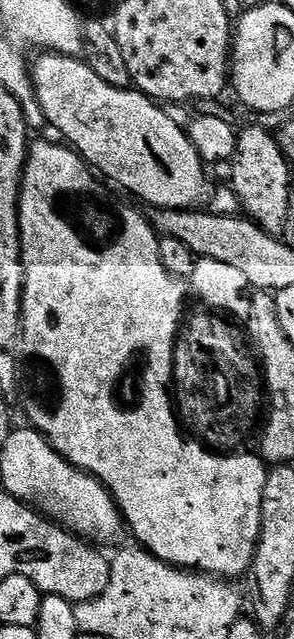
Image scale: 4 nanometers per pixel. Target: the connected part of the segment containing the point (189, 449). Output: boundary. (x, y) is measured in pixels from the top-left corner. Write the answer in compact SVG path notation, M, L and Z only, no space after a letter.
M63 143L60 144L46 144L42 148L42 156L32 154L25 160L24 174L20 177L20 198L18 201L20 254L24 264L24 285L22 295L18 300L18 312L28 316L28 340L32 340L32 344L36 344L36 352L44 352L44 356L48 356L48 360L52 360L52 364L56 364L56 368L60 368L60 376L64 376L64 408L60 408L60 416L56 416L56 424L48 424L48 432L52 432L52 436L56 436L56 440L52 444L60 444L60 455L69 464L75 464L81 472L95 476L111 493L125 525L130 529L130 532L132 528L133 534L144 543L141 545L156 559L181 570L199 570L201 573L211 574L216 578L240 576L244 571L249 571L256 551L262 527L264 487L269 469L259 455L217 454L199 442L193 442L191 439L184 440L185 433L182 431L177 413L174 411L170 385L174 380L174 357L178 352L178 333L181 331L182 317L185 315L185 281L183 284L182 281L175 280L168 274L162 274L164 266L157 260L160 252L158 240L160 238L154 236L148 242L143 229L137 228L136 230L135 225L130 224L126 228L126 234L124 234L123 241L118 242L116 252L108 252L108 256L92 256L92 252L88 252L88 248L84 248L84 244L80 244L80 240L76 240L76 236L72 236L66 226L67 219L52 209L52 196L56 196L56 192L60 192L60 188L68 188L68 184L72 184L73 149Z

